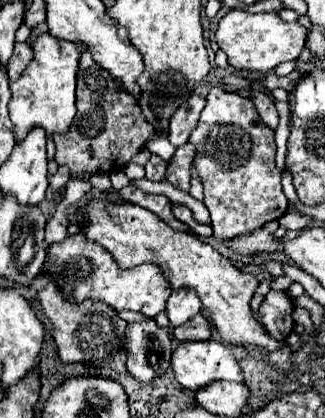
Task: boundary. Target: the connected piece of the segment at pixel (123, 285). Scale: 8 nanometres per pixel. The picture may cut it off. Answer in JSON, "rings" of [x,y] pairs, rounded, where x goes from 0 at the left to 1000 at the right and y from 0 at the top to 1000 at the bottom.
{"rings":[[[262,550],[206,565],[194,579],[157,584],[145,593],[145,612],[157,622],[157,632],[145,632],[151,665],[182,684],[194,713],[206,713],[206,722],[225,727],[286,713],[323,722],[354,742],[415,742],[452,751],[458,761],[477,761],[508,737],[508,722],[526,703],[483,636],[440,632],[403,646],[378,646],[354,632],[348,612],[323,593],[262,569]]]}

